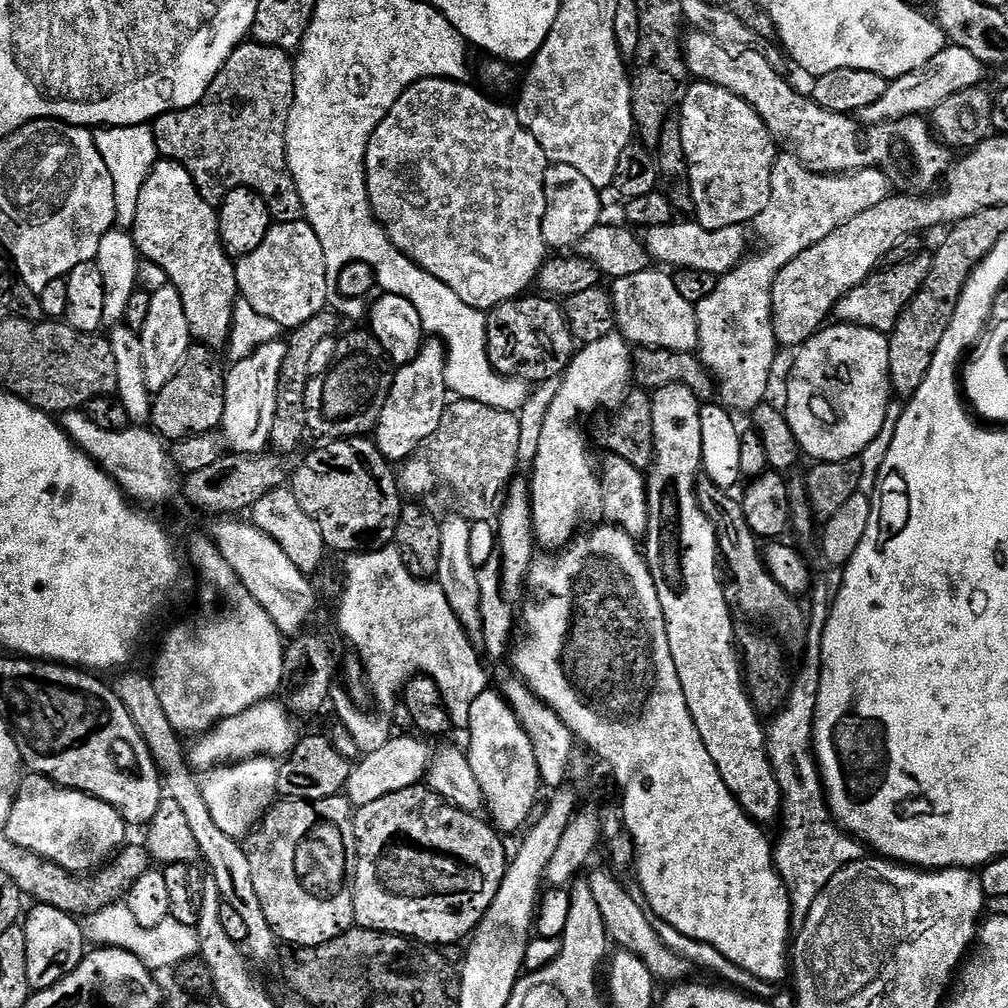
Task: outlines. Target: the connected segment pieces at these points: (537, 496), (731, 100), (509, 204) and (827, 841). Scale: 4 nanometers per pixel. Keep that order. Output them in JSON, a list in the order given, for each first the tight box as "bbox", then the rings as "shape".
[{"bbox":[530,334,633,550],"shape":[[[613,334],[583,345],[573,355],[564,372],[562,386],[543,423],[537,457],[530,465],[532,530],[537,541],[543,547],[544,544],[548,547],[545,549],[559,550],[565,547],[585,527],[584,523],[588,524],[586,526],[595,525],[599,521],[596,519],[604,516],[598,464],[592,461],[588,440],[580,429],[580,419],[592,416],[603,408],[619,409],[624,403],[633,383],[633,355],[633,345],[623,336]]]},{"bbox":[678,82,778,231],"shape":[[[707,82],[689,83],[687,93],[684,95],[684,100],[680,103],[678,116],[678,140],[684,143],[684,156],[688,159],[688,173],[686,173],[686,179],[688,185],[692,187],[694,220],[702,227],[705,227],[706,230],[712,231],[722,230],[723,227],[744,226],[747,225],[747,220],[748,223],[755,221],[756,216],[762,214],[762,210],[764,210],[767,203],[770,202],[770,178],[773,176],[773,167],[776,165],[778,155],[778,145],[770,134],[769,128],[762,122],[761,116],[758,115],[744,99],[731,94],[730,90],[722,90],[718,86]]]},{"bbox":[364,78,550,310],"shape":[[[426,78],[407,88],[402,98],[394,102],[386,118],[382,118],[382,122],[374,130],[366,150],[364,169],[368,179],[368,201],[372,213],[376,215],[378,223],[388,231],[388,237],[394,242],[394,246],[398,246],[398,250],[402,250],[402,254],[410,257],[422,270],[434,274],[438,282],[446,282],[446,286],[450,286],[450,290],[454,290],[454,294],[458,294],[458,298],[462,298],[466,306],[491,310],[508,300],[525,295],[535,285],[540,267],[549,255],[550,247],[543,236],[543,215],[546,214],[547,206],[544,179],[550,161],[546,158],[542,146],[538,146],[538,142],[534,142],[534,138],[522,126],[522,122],[518,122],[515,107],[508,105],[507,108],[506,105],[483,96],[478,89],[471,88],[470,85],[471,83],[458,80]]]},{"bbox":[767,638,866,930],"shape":[[[808,638],[802,653],[804,669],[792,683],[788,703],[775,713],[776,720],[767,729],[768,757],[778,778],[782,801],[782,825],[780,845],[774,848],[774,863],[784,879],[784,885],[792,907],[792,926],[798,930],[806,922],[818,894],[843,868],[865,859],[866,848],[855,836],[844,831],[836,823],[826,799],[824,781],[814,751],[816,726],[816,695],[820,689],[822,674],[822,646],[819,639]]]}]

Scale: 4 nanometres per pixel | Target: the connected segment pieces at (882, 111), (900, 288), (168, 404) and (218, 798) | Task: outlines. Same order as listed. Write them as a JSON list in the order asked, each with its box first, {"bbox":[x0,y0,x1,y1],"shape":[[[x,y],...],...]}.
[{"bbox":[858,46,986,126],"shape":[[[946,46],[937,56],[930,58],[926,66],[891,81],[886,94],[882,94],[882,98],[878,98],[874,106],[863,108],[858,114],[858,119],[861,124],[871,126],[889,124],[892,120],[901,120],[907,116],[931,114],[935,108],[942,106],[942,102],[946,102],[946,98],[950,98],[950,94],[977,87],[983,81],[980,79],[983,78],[984,72],[986,65],[974,58],[969,50]]]},{"bbox":[834,256,932,334],"shape":[[[916,256],[913,260],[904,260],[893,268],[885,267],[868,276],[861,284],[854,286],[836,303],[834,316],[839,323],[862,326],[870,330],[890,334],[898,326],[898,318],[907,310],[910,301],[926,282],[932,269],[932,256]]]},{"bbox":[150,343,226,441],"shape":[[[192,343],[174,378],[170,378],[170,382],[166,382],[166,386],[162,386],[162,390],[155,393],[150,424],[165,441],[215,432],[223,425],[226,410],[226,372],[223,367],[220,369],[215,355],[217,353],[209,345]]]},{"bbox":[202,756,280,841],"shape":[[[266,756],[252,760],[238,760],[231,764],[211,769],[202,780],[206,807],[218,825],[218,830],[230,838],[243,841],[264,819],[264,813],[278,800],[278,770],[280,764]]]}]

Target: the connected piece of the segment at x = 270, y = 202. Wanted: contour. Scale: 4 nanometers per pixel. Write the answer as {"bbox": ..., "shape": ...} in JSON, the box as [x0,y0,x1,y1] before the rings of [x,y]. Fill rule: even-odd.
{"bbox":[150,42,302,224],"shape":[[[245,42],[234,50],[234,54],[230,54],[208,92],[195,106],[182,108],[179,112],[162,114],[150,124],[156,139],[157,153],[165,160],[178,161],[191,174],[192,181],[200,189],[204,200],[219,202],[235,188],[250,188],[262,196],[267,204],[268,215],[279,224],[289,224],[302,216],[297,184],[290,174],[286,158],[288,115],[292,109],[296,89],[296,70],[290,70],[294,62],[286,62],[288,56],[289,53],[282,48]],[[202,132],[206,132],[208,138],[202,138]],[[210,134],[220,136],[218,146],[214,142],[210,144]],[[196,142],[204,142],[204,146],[194,150]]]}

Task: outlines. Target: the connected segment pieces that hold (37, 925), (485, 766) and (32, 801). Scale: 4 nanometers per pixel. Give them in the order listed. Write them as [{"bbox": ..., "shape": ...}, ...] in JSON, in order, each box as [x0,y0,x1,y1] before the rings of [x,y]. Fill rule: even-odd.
[{"bbox":[22,904,86,992],"shape":[[[36,904],[29,912],[27,909],[22,927],[26,934],[26,978],[28,985],[35,991],[41,992],[62,982],[66,974],[70,974],[84,961],[86,937],[81,921],[75,915],[49,904]]]},{"bbox":[466,690,542,833],"shape":[[[489,690],[474,698],[470,706],[466,735],[470,770],[474,770],[478,786],[482,786],[486,812],[491,823],[501,833],[519,833],[525,827],[530,806],[534,805],[541,795],[540,788],[542,789],[540,767],[534,758],[534,746],[530,746],[526,730],[522,730],[518,718],[512,713],[512,708],[503,695],[499,691]]]},{"bbox":[2,774,130,874],"shape":[[[28,774],[21,779],[10,818],[2,831],[24,852],[38,854],[73,874],[91,874],[125,847],[130,828],[114,806],[77,788],[63,788],[45,776]]]}]

